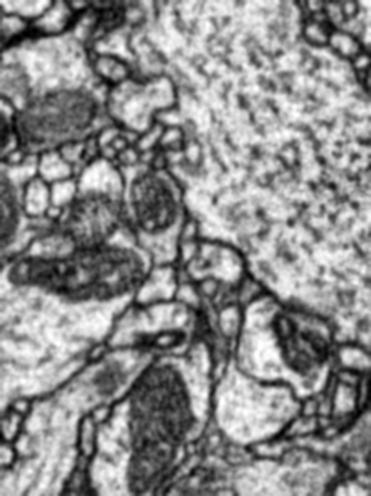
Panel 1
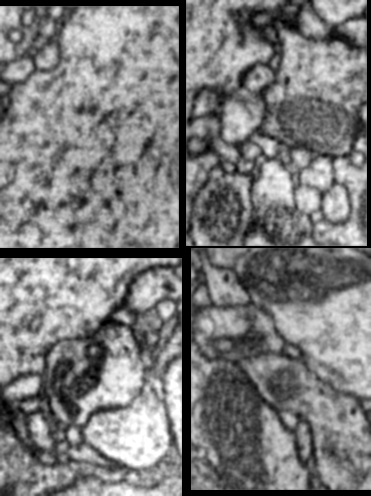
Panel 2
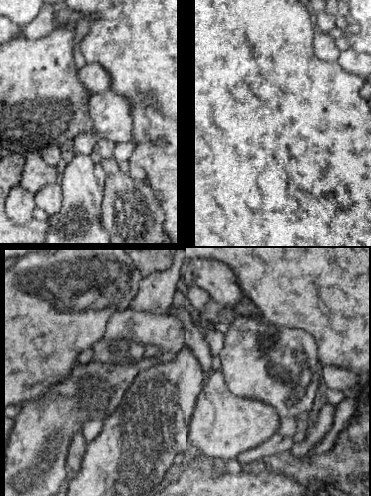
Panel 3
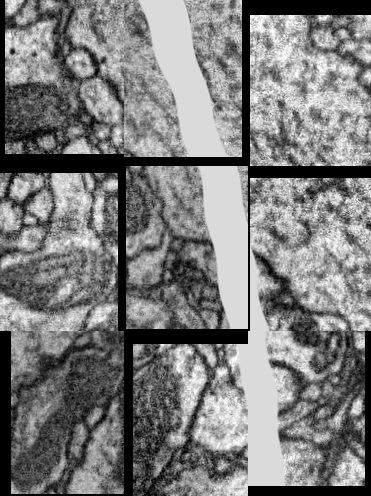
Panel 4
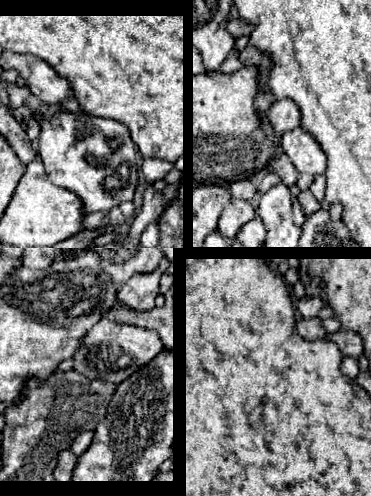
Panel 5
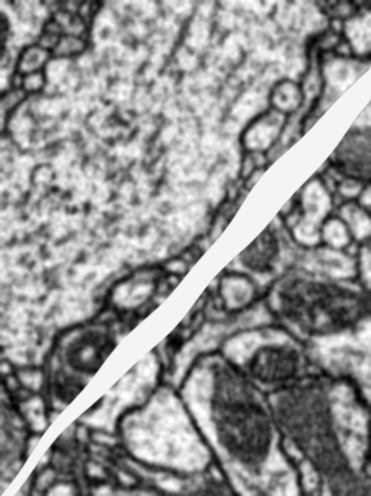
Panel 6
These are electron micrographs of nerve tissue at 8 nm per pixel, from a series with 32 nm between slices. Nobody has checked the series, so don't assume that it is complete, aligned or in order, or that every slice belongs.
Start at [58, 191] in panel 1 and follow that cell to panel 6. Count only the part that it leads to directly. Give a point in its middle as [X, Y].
[334, 234]

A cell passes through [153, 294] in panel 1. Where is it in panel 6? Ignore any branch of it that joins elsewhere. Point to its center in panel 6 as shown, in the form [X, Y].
[236, 290]

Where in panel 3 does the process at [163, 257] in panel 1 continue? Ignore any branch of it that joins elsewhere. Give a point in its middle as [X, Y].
[131, 215]

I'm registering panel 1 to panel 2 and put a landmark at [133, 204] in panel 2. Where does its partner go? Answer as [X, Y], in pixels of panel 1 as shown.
[236, 183]

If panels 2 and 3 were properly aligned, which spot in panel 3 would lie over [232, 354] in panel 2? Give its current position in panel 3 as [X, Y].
[148, 362]

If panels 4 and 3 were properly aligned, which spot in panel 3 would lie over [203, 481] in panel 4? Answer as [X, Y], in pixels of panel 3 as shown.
[194, 483]

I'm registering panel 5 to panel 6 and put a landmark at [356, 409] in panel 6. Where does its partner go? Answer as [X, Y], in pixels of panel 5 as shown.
[17, 403]

